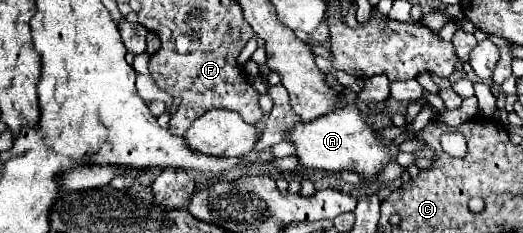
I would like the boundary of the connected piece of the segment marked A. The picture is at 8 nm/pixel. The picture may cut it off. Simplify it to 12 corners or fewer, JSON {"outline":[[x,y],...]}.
{"outline":[[345,110],[297,124],[287,140],[305,168],[375,180],[395,160],[361,118]]}

